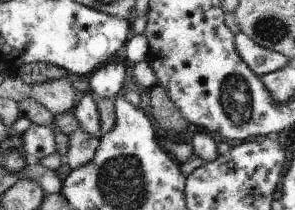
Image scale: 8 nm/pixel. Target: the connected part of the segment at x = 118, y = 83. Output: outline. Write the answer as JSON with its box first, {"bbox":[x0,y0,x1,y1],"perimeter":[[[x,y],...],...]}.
{"bbox":[89,61,129,98],"perimeter":[[[108,61],[91,77],[89,85],[92,93],[104,98],[116,98],[116,94],[129,82],[127,74],[128,68],[123,61]]]}

